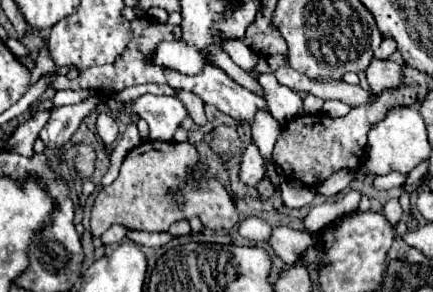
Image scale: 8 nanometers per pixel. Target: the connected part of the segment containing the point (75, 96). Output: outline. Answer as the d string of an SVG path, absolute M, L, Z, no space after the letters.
M81 89L81 91L57 91L53 97L53 109L61 107L61 105L73 105L79 101L85 101L91 97L89 89Z

